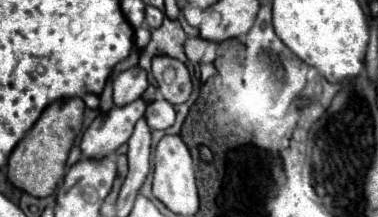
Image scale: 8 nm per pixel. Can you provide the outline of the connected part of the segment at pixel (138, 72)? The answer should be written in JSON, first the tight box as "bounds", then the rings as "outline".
{"bounds":[114,67,148,107],"outline":[[[130,67],[114,79],[114,105],[122,107],[142,97],[148,89],[148,73],[142,67]]]}

